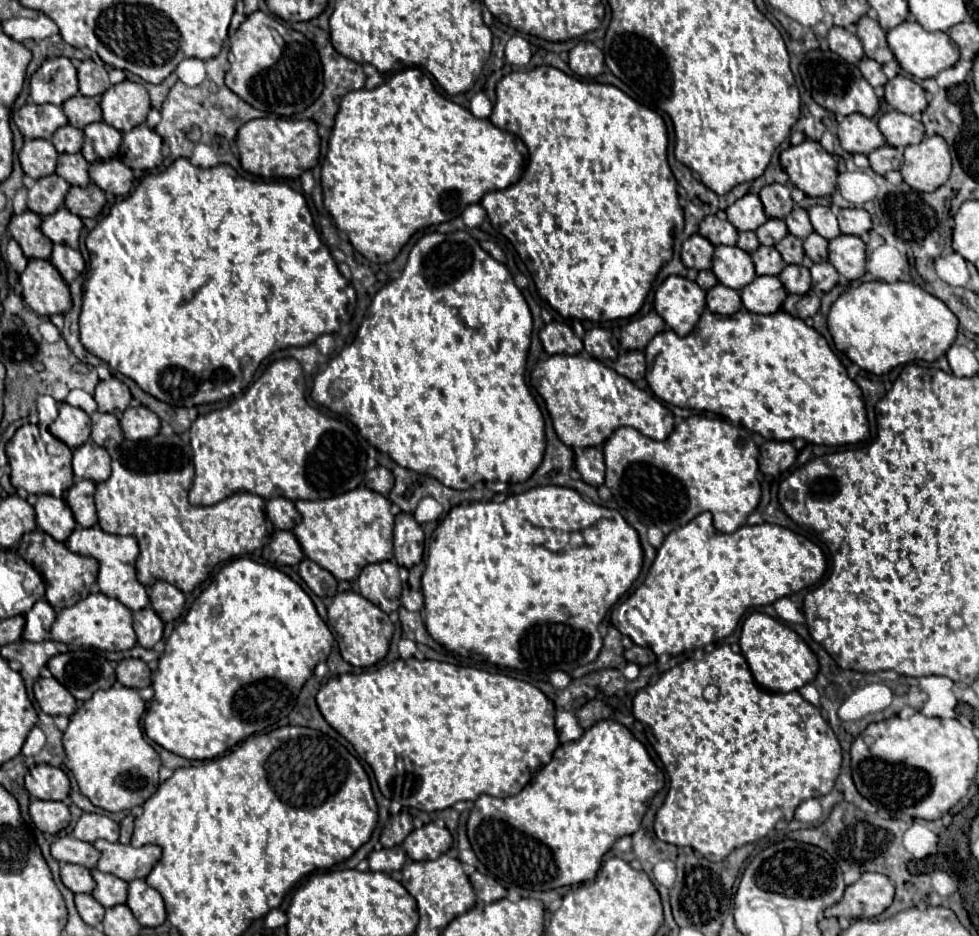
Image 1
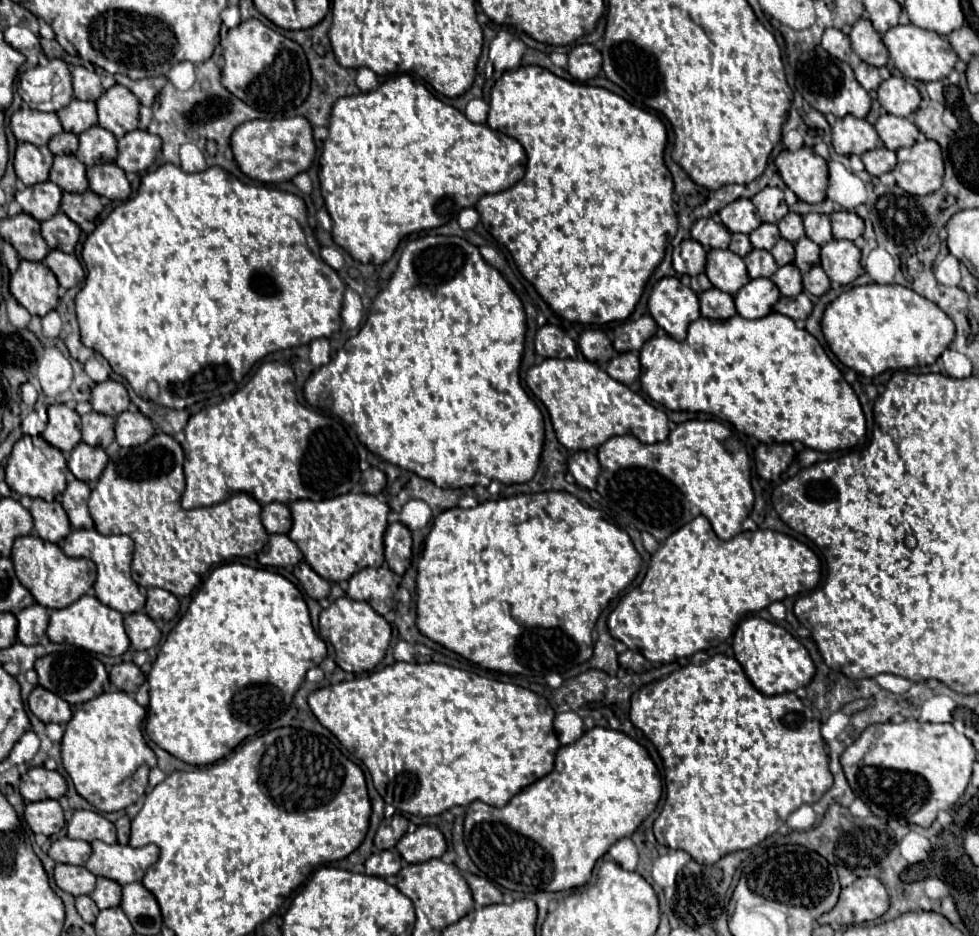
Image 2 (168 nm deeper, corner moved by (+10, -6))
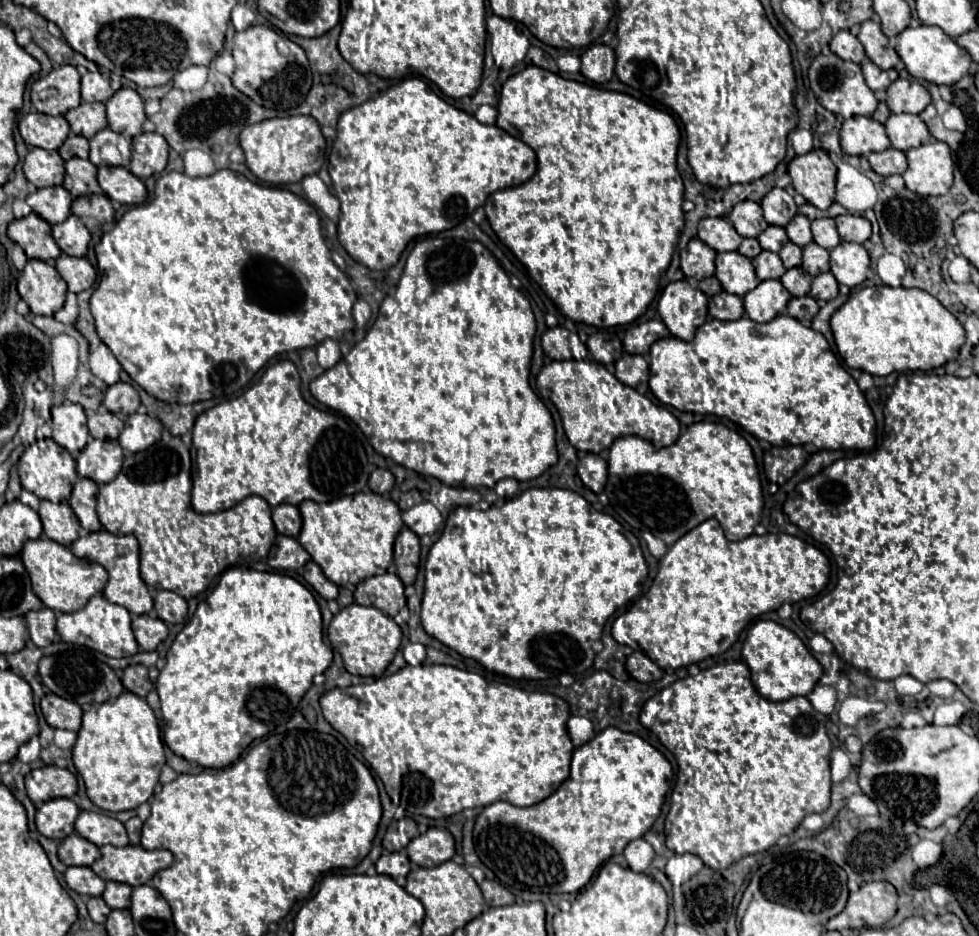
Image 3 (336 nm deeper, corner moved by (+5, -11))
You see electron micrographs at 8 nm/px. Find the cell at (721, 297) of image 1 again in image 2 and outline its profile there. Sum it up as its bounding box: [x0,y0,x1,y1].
[700,289,736,319]

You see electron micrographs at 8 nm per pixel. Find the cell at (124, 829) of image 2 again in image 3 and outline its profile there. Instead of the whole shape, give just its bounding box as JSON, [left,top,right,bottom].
[125,816,143,846]

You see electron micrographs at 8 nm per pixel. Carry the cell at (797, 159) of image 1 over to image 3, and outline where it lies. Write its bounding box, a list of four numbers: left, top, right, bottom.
[787,150,837,210]

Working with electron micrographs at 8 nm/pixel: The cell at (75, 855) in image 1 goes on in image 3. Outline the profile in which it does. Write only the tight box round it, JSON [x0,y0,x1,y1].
[59,834,99,866]

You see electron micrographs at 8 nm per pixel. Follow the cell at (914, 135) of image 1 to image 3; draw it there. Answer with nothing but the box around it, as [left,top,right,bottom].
[885,114,931,152]

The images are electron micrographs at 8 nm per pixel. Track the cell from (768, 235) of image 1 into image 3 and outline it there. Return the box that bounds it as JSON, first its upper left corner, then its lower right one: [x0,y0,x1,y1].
[757,226,789,252]

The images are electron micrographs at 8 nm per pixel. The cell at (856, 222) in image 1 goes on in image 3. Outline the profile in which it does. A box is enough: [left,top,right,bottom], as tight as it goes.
[837,214,871,242]

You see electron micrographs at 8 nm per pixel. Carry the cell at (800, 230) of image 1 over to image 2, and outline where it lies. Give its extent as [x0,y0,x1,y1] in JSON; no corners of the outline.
[778,213,806,243]

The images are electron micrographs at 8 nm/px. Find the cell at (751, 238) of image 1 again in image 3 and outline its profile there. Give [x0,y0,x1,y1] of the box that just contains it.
[737,238,761,258]

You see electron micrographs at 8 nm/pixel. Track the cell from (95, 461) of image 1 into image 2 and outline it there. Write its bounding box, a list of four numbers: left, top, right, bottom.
[68,443,108,485]

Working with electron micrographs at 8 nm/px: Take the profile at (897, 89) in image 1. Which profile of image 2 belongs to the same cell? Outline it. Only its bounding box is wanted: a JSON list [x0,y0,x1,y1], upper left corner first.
[878,75,922,117]

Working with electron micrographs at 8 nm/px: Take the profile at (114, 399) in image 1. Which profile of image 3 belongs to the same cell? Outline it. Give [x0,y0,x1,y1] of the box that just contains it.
[103,382,141,416]

